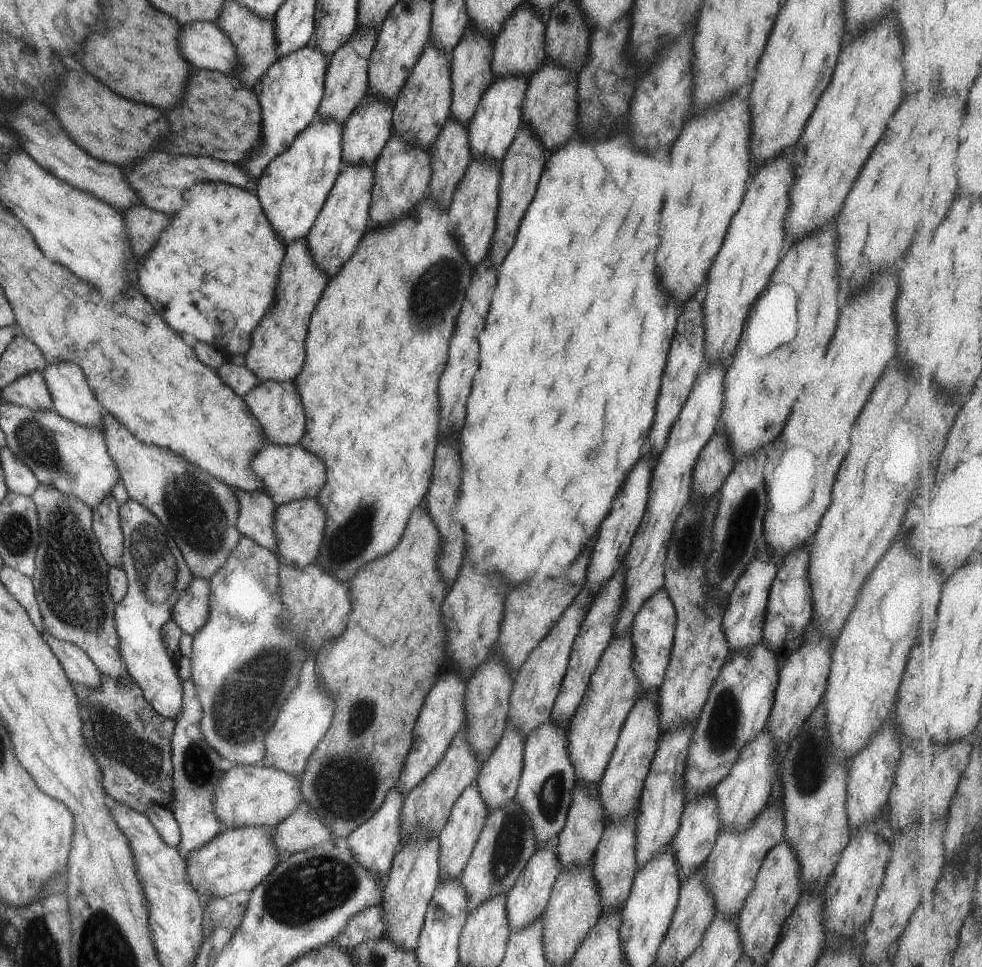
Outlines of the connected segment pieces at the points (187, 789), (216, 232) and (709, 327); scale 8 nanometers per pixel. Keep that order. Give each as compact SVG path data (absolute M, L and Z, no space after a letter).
M190 678L182 681L182 690L183 702L179 716L174 720L174 730L170 740L173 800L167 808L177 822L181 834L174 848L184 860L191 851L196 851L196 848L213 839L223 827L212 807L214 788L222 775L222 771L219 770L221 757L201 736L199 727L202 708Z
M220 182L195 183L183 192L181 210L171 216L167 228L143 258L143 268L137 272L137 284L153 310L175 332L193 336L225 357L245 355L253 327L273 304L273 290L278 284L277 272L280 271L285 247L273 232L254 192Z
M781 156L761 166L745 192L739 210L729 222L727 234L715 254L701 292L703 366L725 364L726 370L749 309L759 293L767 289L769 277L786 247L786 244L783 246L783 226L791 180L793 170Z

